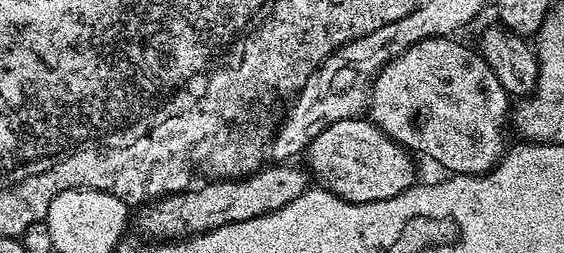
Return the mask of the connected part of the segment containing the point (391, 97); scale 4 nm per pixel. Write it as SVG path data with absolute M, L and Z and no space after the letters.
M448 36L425 38L383 66L372 85L370 120L391 140L427 155L453 175L482 176L498 166L505 149L502 126L506 117L508 120L511 101L478 50L471 51Z

